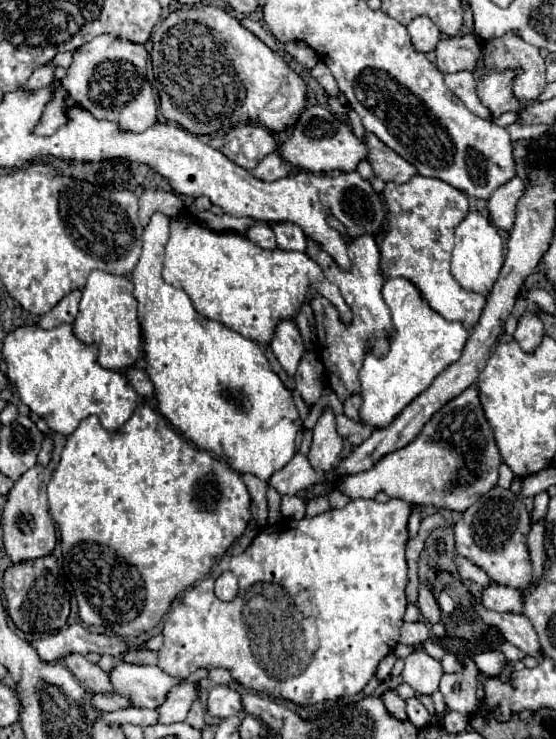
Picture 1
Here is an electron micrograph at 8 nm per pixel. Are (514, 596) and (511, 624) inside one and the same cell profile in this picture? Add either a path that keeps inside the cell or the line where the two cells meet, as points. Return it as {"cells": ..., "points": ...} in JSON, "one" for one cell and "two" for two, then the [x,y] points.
{"cells":"two","points":[[476,597],[479,599],[479,602],[490,611],[497,611],[500,613],[508,612],[523,614]]}

